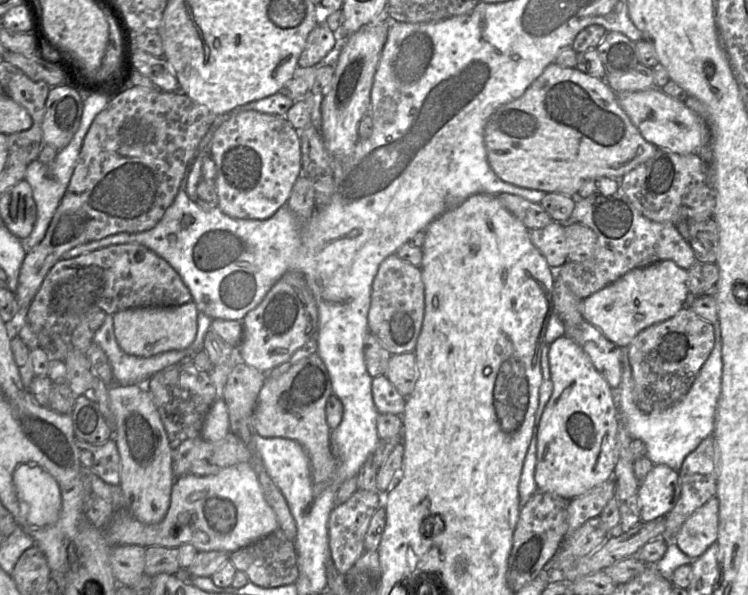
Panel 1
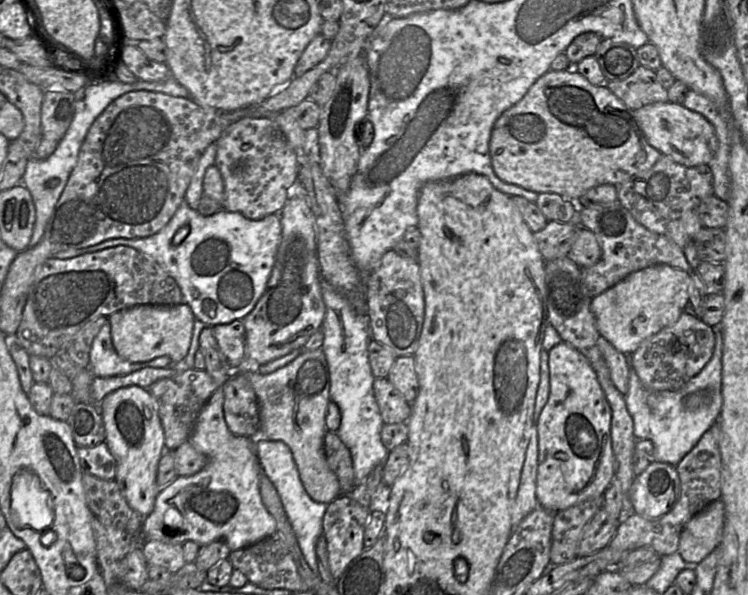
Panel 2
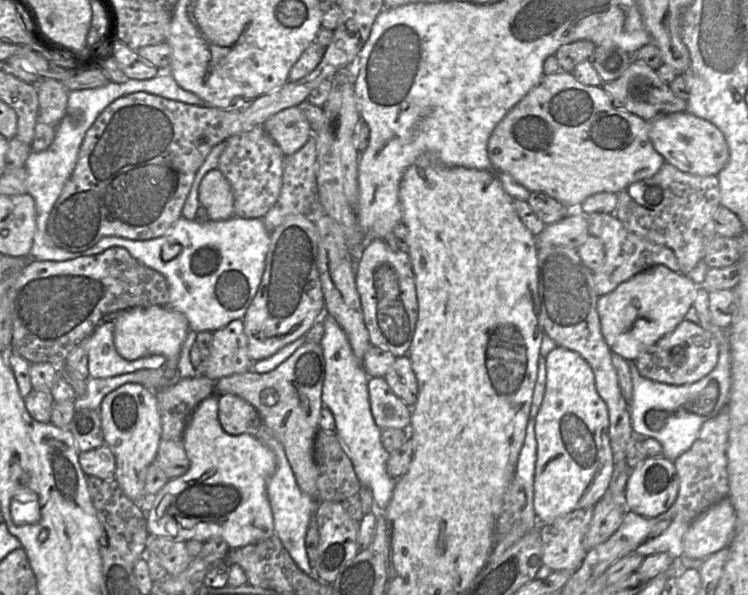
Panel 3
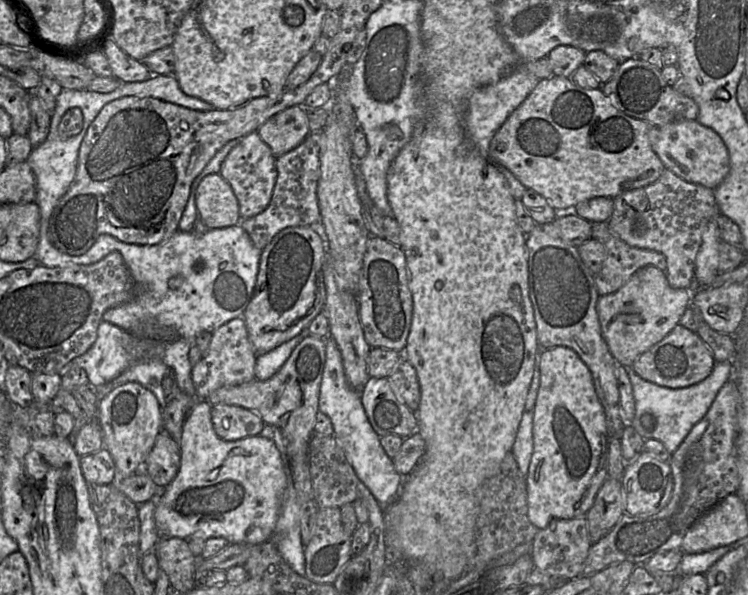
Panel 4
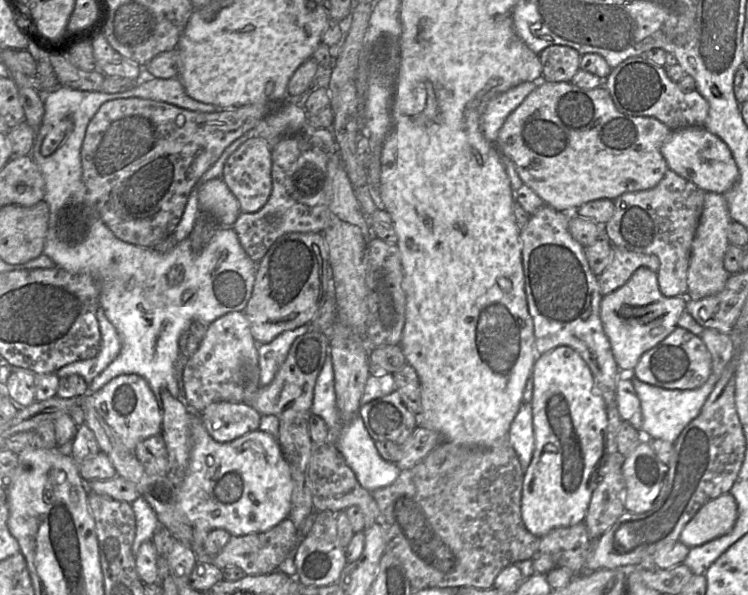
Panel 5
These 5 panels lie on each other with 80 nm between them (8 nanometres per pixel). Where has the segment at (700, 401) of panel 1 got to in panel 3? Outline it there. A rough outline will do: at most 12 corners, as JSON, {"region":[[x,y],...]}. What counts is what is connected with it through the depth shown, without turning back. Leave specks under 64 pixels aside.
{"region":[[729,340],[699,381],[671,385],[640,375],[633,385],[634,435],[657,440],[674,462],[703,423],[727,407]]}

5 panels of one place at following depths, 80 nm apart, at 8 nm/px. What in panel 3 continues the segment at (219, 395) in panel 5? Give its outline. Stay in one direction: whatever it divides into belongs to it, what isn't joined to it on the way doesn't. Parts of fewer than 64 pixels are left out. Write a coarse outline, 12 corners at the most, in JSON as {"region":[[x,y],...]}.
{"region":[[243,319],[213,332],[196,370],[217,382],[252,365]]}

